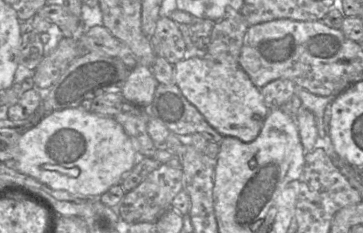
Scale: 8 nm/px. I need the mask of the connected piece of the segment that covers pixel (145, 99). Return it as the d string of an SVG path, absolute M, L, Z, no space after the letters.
M138 63L131 70L121 94L127 102L139 107L147 107L153 100L158 84L151 68Z

